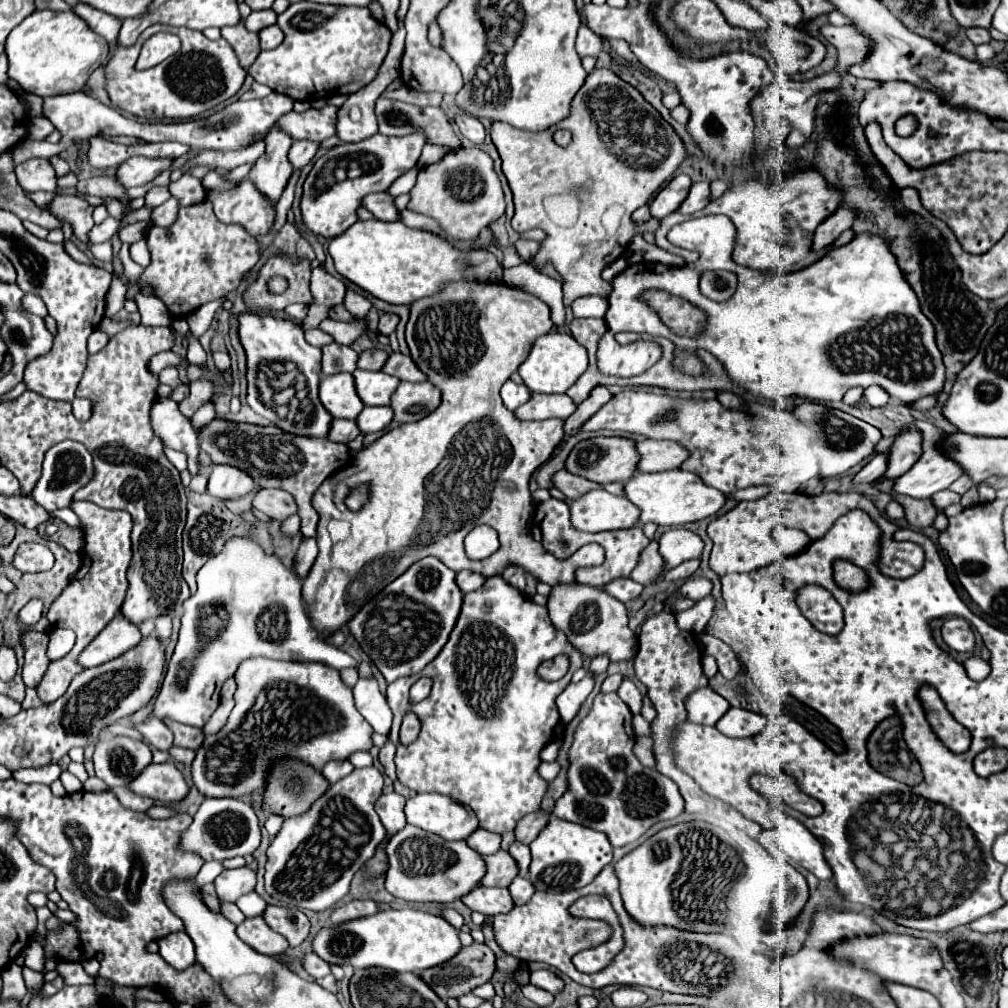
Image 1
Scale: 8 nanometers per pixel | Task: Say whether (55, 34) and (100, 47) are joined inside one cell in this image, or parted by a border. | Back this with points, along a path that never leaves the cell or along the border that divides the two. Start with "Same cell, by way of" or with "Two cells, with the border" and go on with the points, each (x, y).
Same cell, by way of (77, 47)

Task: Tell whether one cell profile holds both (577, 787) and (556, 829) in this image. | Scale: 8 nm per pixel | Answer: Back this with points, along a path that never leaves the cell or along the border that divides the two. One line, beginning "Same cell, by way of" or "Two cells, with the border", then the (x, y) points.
Two cells, with the border (551, 814), (554, 814), (558, 819), (571, 821), (572, 823), (601, 831), (607, 835), (613, 848)

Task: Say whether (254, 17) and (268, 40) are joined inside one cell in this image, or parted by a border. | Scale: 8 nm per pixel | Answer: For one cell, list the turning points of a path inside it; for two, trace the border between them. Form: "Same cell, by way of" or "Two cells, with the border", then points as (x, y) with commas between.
Two cells, with the border (258, 32), (262, 32), (266, 27), (271, 27), (272, 25), (277, 24)

